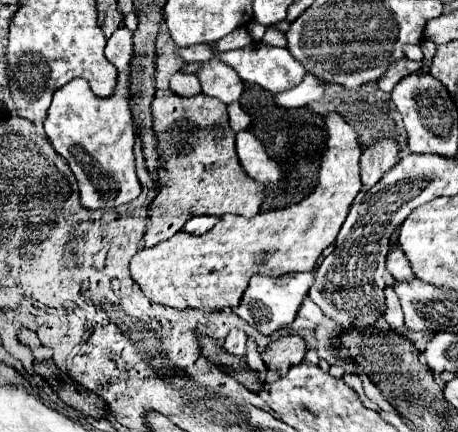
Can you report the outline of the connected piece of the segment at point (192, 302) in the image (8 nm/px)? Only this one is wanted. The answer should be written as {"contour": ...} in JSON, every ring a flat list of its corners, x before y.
{"contour":[[336,112,326,116,326,128,326,150,322,154,318,184,312,194,298,204,256,214,254,218,226,214,202,236,178,232,174,238,168,238,154,248,140,250,130,260,130,272,142,292,152,302,166,304,170,308,218,312,238,306,254,274,276,278,290,272,310,272,322,250,336,240,350,204,360,192,362,148,358,134]]}

